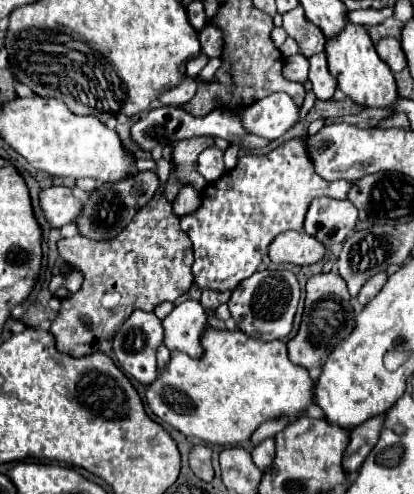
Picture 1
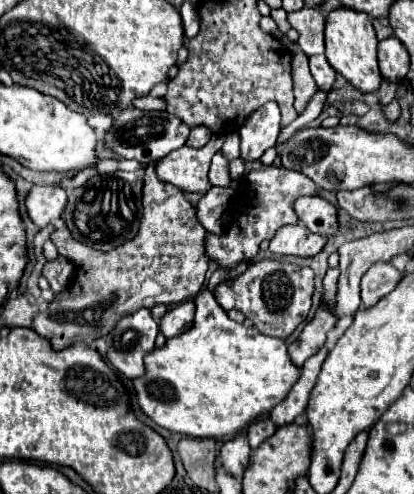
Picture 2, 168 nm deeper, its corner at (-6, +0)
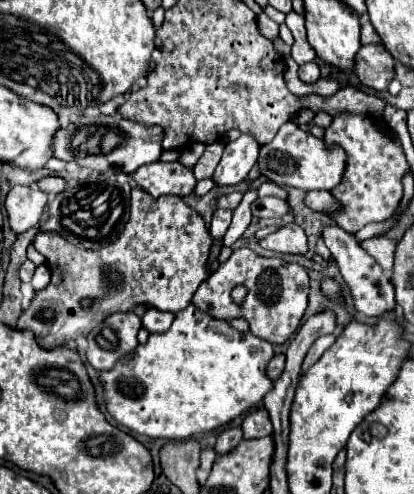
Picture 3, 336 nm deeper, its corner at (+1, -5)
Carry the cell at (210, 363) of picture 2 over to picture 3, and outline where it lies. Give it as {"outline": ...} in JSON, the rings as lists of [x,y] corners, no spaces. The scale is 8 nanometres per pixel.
{"outline":[[[190,302],[188,308],[176,312],[176,320],[168,332],[150,334],[148,342],[134,350],[134,360],[132,354],[122,358],[112,370],[100,372],[100,380],[104,382],[106,408],[118,424],[150,438],[188,440],[212,432],[258,406],[264,394],[274,386],[266,374],[266,366],[272,358],[274,348],[270,342],[250,332],[238,332],[230,328],[226,320],[216,320]]]}

